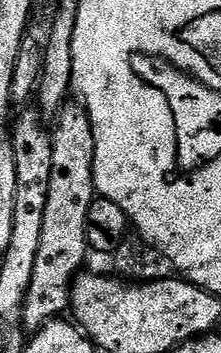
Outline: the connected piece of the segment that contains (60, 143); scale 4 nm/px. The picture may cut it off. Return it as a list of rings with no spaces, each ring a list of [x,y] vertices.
[[[67,102],[63,104],[52,128],[52,179],[48,185],[48,206],[44,206],[44,227],[40,234],[40,250],[36,250],[36,267],[32,270],[32,282],[28,285],[28,294],[22,307],[22,323],[27,329],[37,330],[50,320],[59,319],[62,311],[70,308],[70,287],[83,271],[82,263],[86,260],[86,252],[91,251],[88,242],[88,210],[96,199],[94,191],[94,155],[96,154],[96,138],[92,134],[92,122],[81,103]]]

